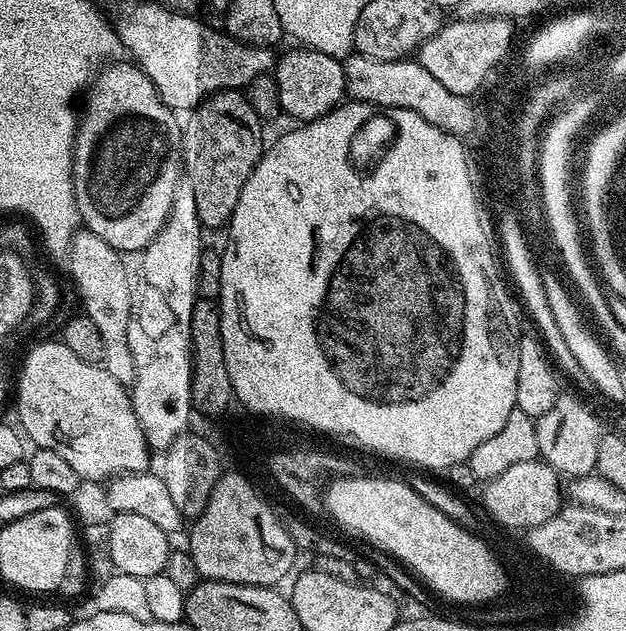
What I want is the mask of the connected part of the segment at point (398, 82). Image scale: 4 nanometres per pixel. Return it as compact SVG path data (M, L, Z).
M352 53L342 60L345 81L347 82L347 95L357 103L373 103L376 107L392 107L393 109L408 107L437 107L433 115L427 115L431 122L439 123L451 131L466 131L468 123L473 120L475 111L454 96L446 96L445 85L429 73L414 58L408 57L397 61L377 61L358 53Z

